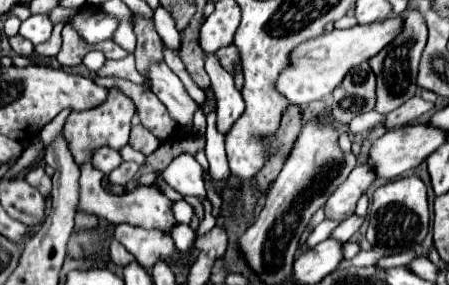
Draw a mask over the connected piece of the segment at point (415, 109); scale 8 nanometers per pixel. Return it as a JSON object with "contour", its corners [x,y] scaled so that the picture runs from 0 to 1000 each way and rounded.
{"contour":[[[929,333],[929,340],[911,347],[906,361],[898,361],[893,375],[884,375],[880,389],[862,396],[862,404],[857,404],[857,432],[853,432],[853,446],[857,446],[857,453],[902,446],[902,439],[929,425],[938,404],[947,404],[947,396],[960,389],[960,382],[964,382],[964,361],[942,354],[942,347]]]}

